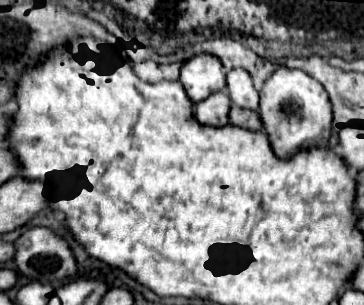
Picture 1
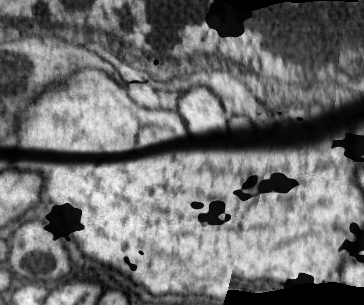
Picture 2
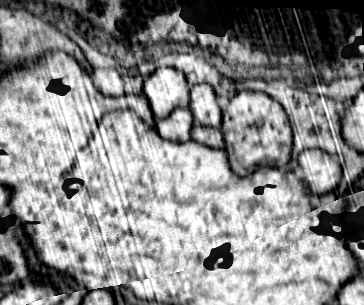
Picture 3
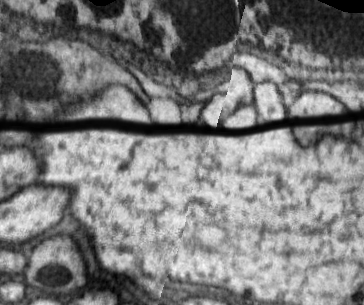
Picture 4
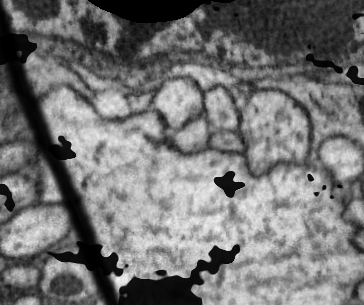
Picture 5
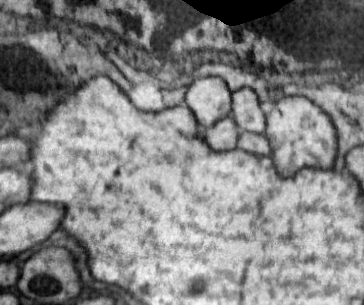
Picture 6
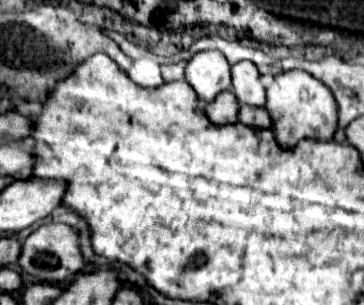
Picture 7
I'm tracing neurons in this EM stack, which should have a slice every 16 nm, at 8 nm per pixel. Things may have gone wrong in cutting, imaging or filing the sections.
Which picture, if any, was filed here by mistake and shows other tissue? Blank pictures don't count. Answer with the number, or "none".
none

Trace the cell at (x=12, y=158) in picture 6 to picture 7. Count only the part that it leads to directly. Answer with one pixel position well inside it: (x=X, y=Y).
(x=11, y=128)

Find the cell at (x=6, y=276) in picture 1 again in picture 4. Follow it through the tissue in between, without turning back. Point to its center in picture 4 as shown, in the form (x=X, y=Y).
(x=12, y=292)

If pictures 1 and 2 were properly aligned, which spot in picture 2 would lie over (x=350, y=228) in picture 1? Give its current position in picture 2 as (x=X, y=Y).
(x=346, y=182)

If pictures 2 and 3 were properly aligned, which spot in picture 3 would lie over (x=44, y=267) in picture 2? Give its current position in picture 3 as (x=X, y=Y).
(x=0, y=271)

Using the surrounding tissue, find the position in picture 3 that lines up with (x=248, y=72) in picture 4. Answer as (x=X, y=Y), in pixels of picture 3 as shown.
(x=186, y=73)

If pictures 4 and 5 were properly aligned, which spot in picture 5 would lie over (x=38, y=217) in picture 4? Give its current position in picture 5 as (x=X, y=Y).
(x=42, y=233)

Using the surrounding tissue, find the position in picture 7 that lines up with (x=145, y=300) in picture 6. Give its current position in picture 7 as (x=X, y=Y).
(x=146, y=275)

